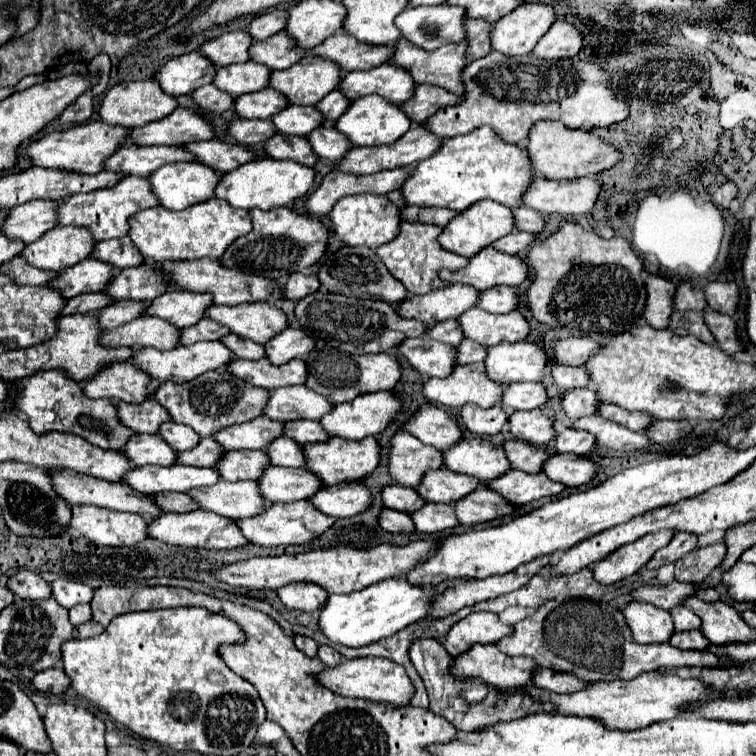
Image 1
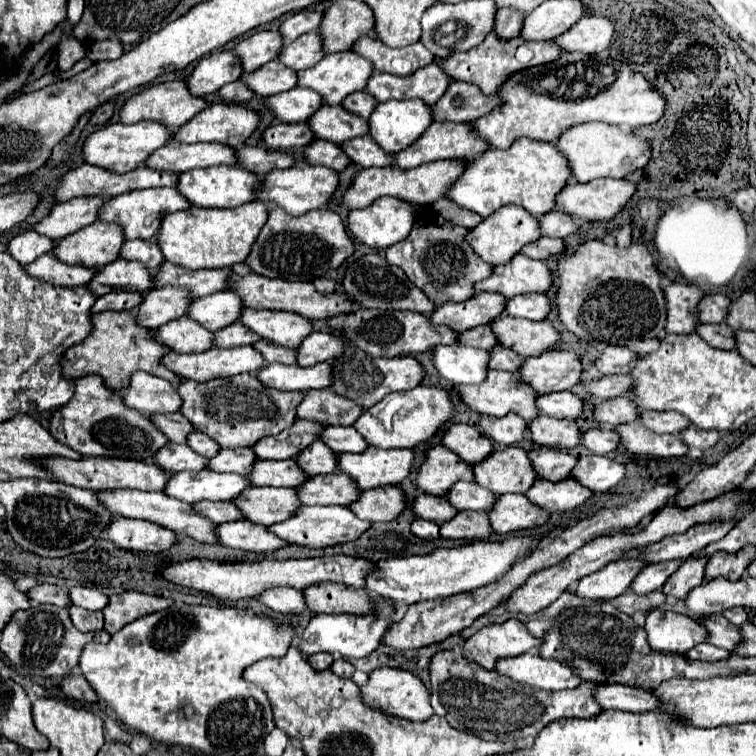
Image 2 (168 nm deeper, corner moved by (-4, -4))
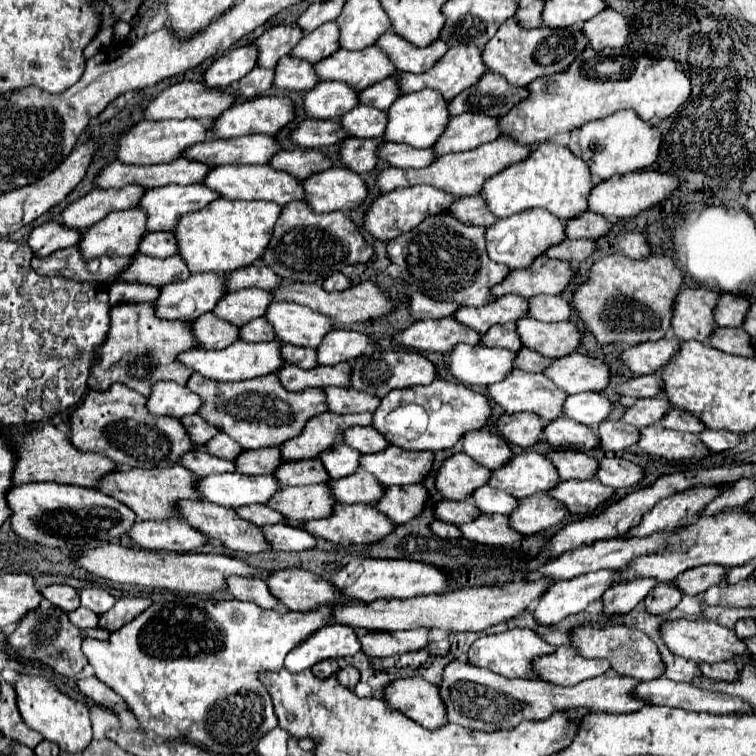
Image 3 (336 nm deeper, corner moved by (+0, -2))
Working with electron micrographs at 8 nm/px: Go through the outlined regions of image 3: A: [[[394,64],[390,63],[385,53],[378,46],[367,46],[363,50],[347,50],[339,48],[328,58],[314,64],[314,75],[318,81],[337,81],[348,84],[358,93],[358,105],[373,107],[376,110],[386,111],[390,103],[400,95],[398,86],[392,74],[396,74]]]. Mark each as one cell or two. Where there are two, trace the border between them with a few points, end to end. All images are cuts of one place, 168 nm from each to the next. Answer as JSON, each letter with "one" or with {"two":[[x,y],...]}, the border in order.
{"A":{"two":[[391,77],[387,76],[372,83],[358,93]]}}

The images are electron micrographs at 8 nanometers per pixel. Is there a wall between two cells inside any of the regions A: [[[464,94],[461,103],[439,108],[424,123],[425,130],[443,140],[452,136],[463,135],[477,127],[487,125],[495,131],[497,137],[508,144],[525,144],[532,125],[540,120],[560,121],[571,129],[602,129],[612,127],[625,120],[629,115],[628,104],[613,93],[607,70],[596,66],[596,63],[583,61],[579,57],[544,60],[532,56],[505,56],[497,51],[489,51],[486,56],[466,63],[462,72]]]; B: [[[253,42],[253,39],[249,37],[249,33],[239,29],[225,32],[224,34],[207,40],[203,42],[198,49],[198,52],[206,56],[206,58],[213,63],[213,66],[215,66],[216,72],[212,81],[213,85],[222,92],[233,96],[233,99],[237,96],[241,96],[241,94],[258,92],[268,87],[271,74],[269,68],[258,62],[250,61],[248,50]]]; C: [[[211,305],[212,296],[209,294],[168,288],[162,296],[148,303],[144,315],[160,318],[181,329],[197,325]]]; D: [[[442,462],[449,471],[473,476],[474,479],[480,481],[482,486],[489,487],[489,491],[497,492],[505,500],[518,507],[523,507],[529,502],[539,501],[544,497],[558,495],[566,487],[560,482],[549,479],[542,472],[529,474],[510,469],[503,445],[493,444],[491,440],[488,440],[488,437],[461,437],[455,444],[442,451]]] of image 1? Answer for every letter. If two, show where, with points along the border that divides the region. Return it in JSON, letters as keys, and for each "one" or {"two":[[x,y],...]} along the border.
{"A":"one","B":{"two":[[249,61],[236,61],[216,69]]},"C":"one","D":{"two":[[509,469],[496,478],[491,478],[481,483]]}}

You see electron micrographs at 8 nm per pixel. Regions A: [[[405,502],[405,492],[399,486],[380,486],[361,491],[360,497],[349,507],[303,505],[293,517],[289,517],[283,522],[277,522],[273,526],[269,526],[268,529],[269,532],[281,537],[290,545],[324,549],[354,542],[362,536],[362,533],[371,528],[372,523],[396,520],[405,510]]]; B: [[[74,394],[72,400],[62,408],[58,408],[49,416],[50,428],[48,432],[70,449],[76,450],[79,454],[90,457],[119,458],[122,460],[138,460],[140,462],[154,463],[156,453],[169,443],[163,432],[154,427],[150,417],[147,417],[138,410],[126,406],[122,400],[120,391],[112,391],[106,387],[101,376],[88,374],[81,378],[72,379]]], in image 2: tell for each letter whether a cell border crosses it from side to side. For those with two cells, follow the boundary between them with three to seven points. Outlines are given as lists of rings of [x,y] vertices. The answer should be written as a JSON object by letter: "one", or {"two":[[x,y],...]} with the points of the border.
{"A":{"two":[[347,507],[356,515],[367,519],[371,523]]},"B":"one"}

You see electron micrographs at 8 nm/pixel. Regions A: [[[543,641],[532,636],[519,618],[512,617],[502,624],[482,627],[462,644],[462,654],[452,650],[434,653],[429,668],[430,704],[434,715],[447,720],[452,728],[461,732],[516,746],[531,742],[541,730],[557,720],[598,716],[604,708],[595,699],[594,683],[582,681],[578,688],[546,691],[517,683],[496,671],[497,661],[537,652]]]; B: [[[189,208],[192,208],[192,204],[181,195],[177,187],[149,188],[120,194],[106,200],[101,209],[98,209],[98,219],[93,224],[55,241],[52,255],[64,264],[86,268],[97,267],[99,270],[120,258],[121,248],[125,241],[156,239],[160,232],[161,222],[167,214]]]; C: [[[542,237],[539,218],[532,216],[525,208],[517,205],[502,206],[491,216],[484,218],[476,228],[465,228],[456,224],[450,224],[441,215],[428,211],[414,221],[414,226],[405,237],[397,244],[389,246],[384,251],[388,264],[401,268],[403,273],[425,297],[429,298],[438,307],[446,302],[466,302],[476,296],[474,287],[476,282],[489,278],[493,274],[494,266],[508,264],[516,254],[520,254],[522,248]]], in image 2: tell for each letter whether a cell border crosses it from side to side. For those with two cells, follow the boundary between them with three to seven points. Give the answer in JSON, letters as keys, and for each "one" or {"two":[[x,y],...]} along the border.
{"A":{"two":[[464,653],[467,658],[488,670],[495,671]]},"B":{"two":[[97,219],[115,222],[121,228],[125,240]]},"C":{"two":[[470,229],[465,237],[467,242],[480,257],[493,266]]}}

